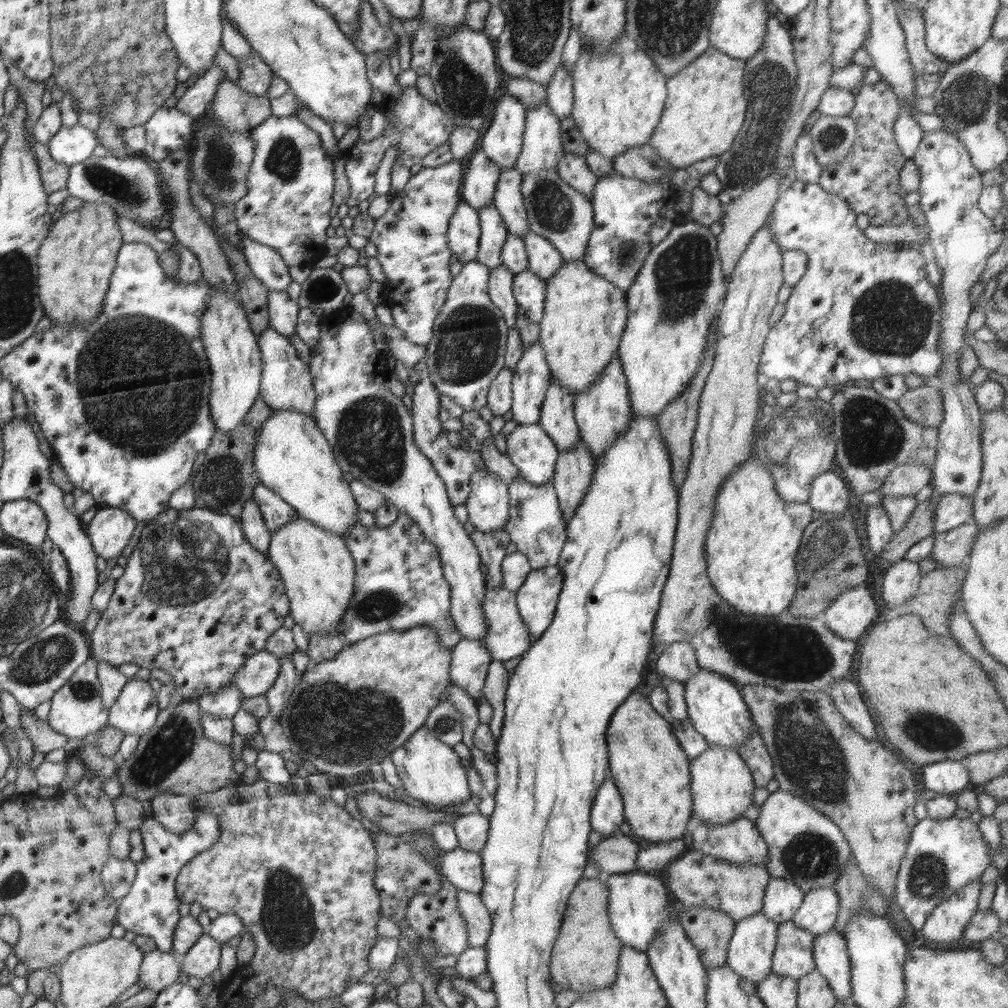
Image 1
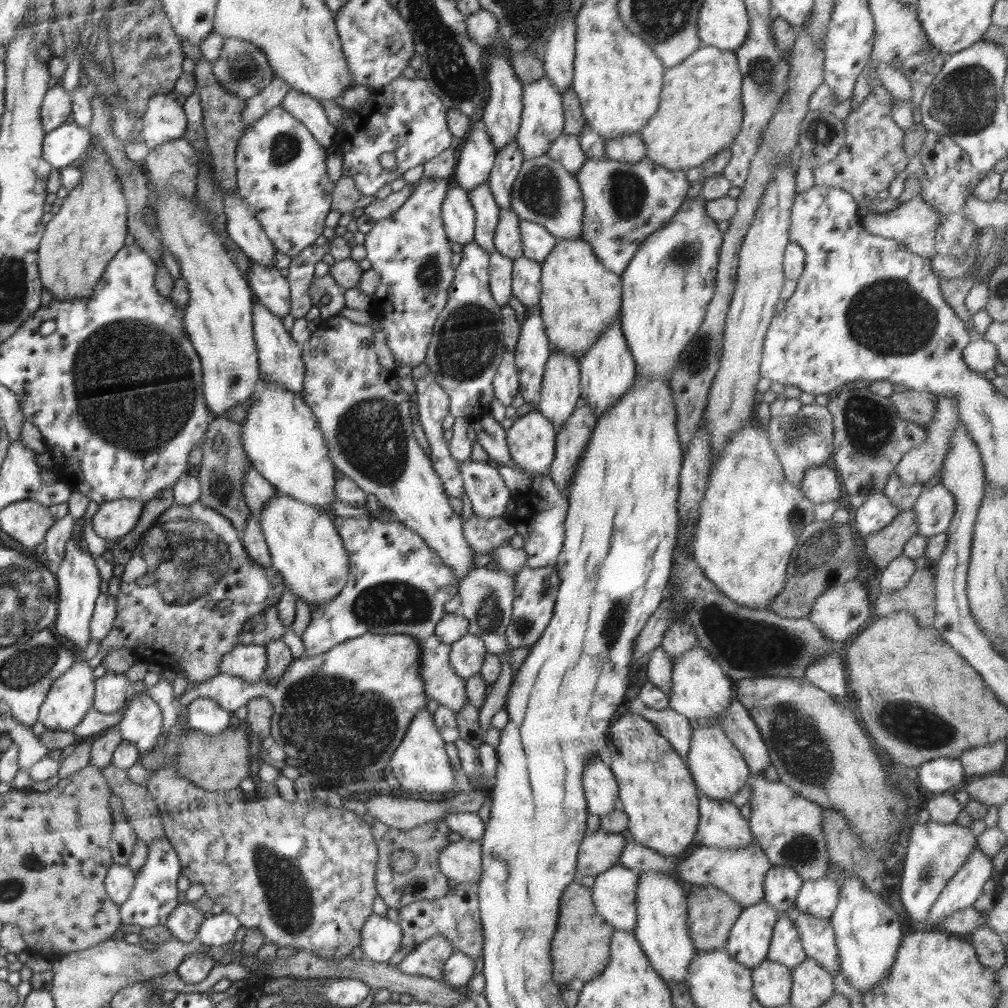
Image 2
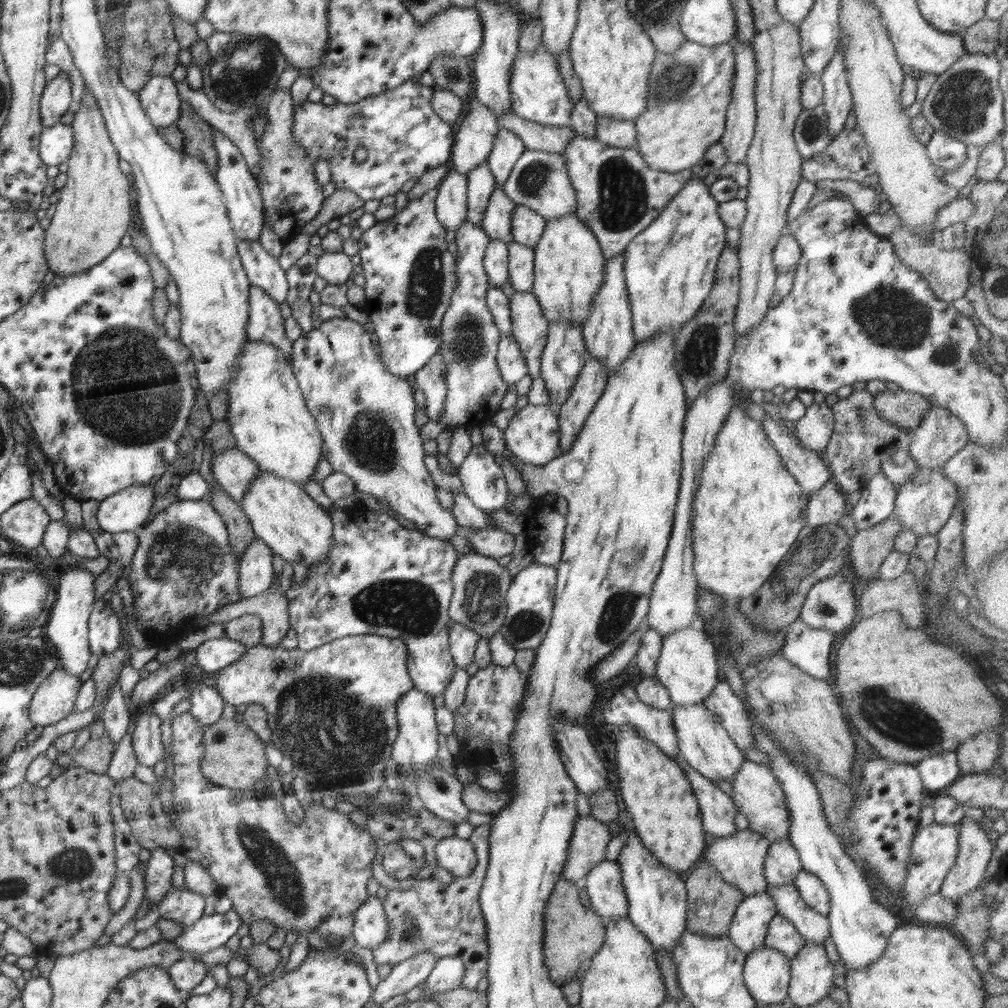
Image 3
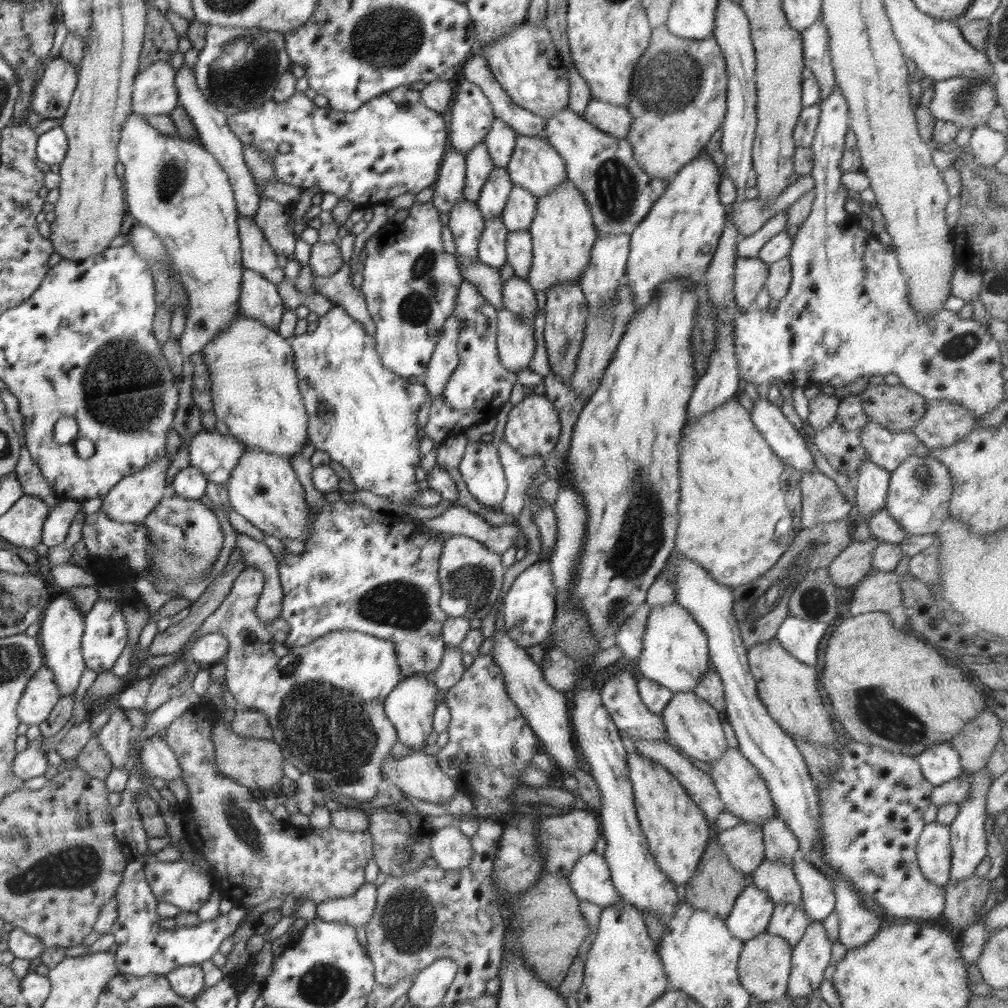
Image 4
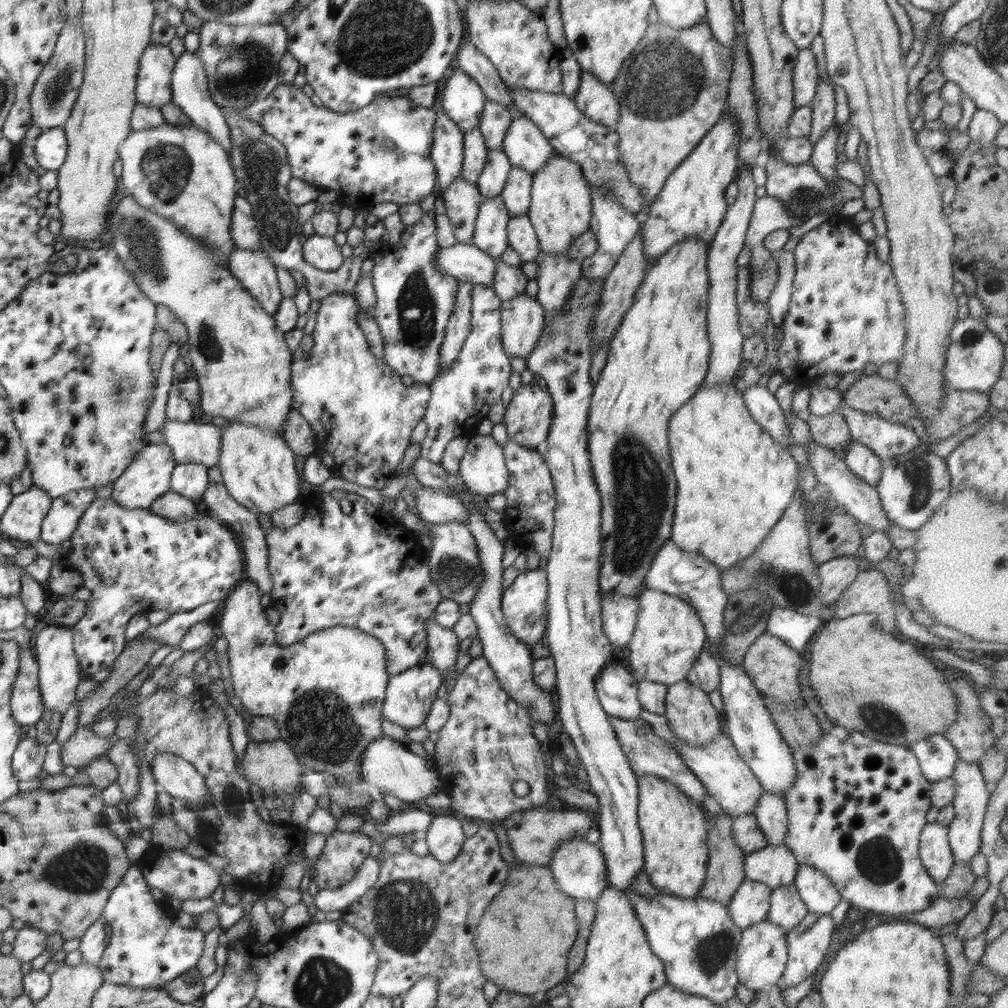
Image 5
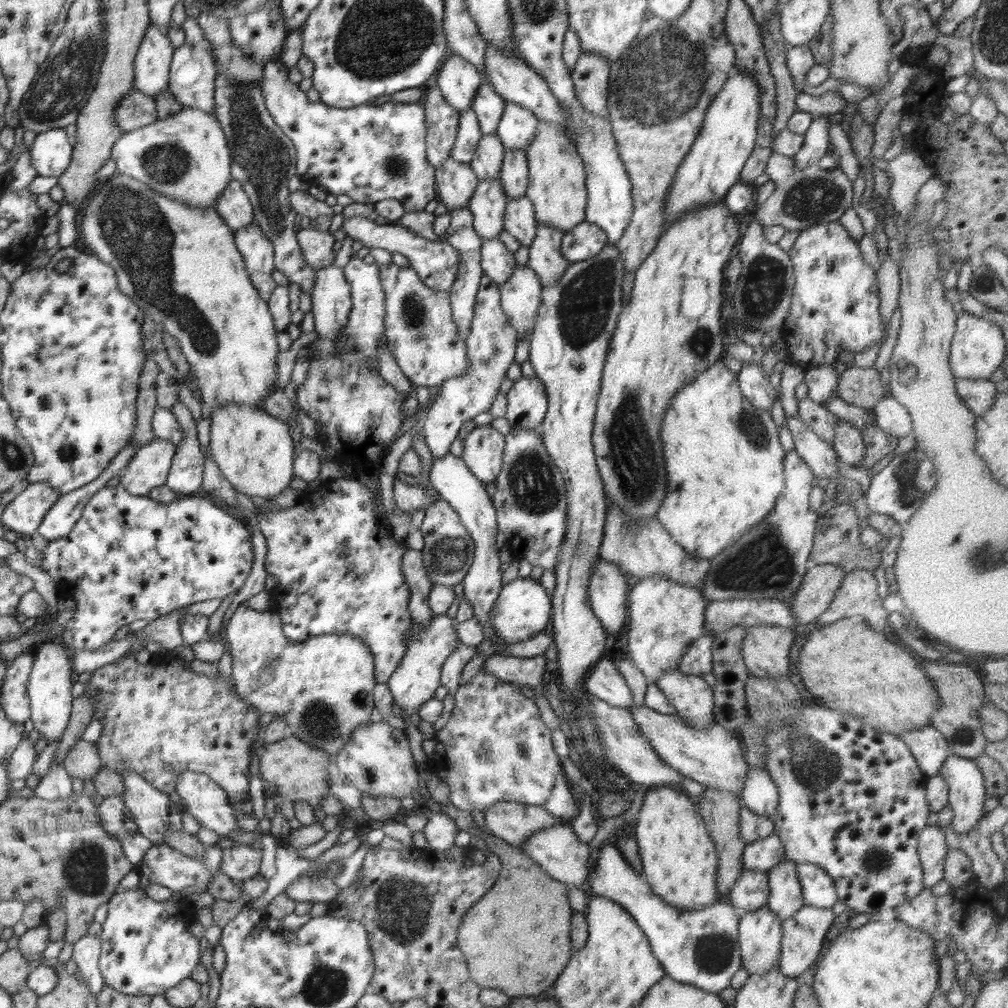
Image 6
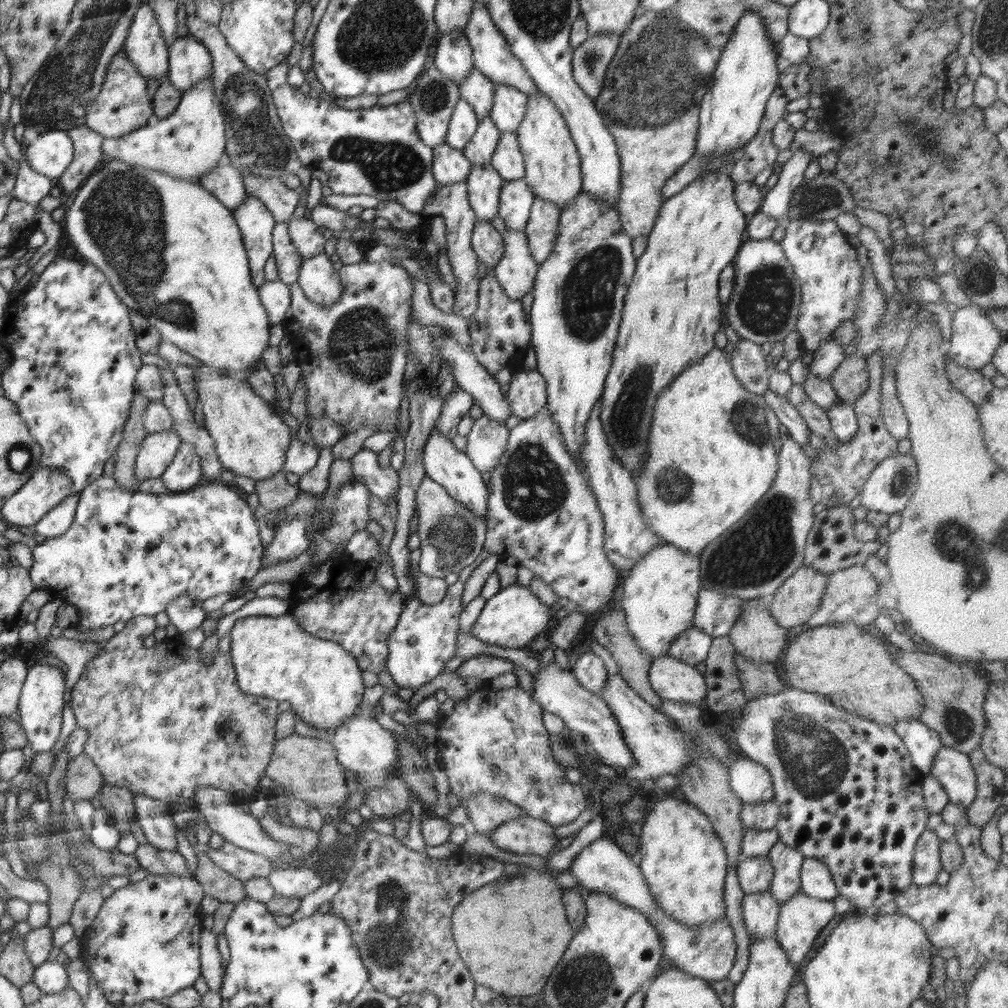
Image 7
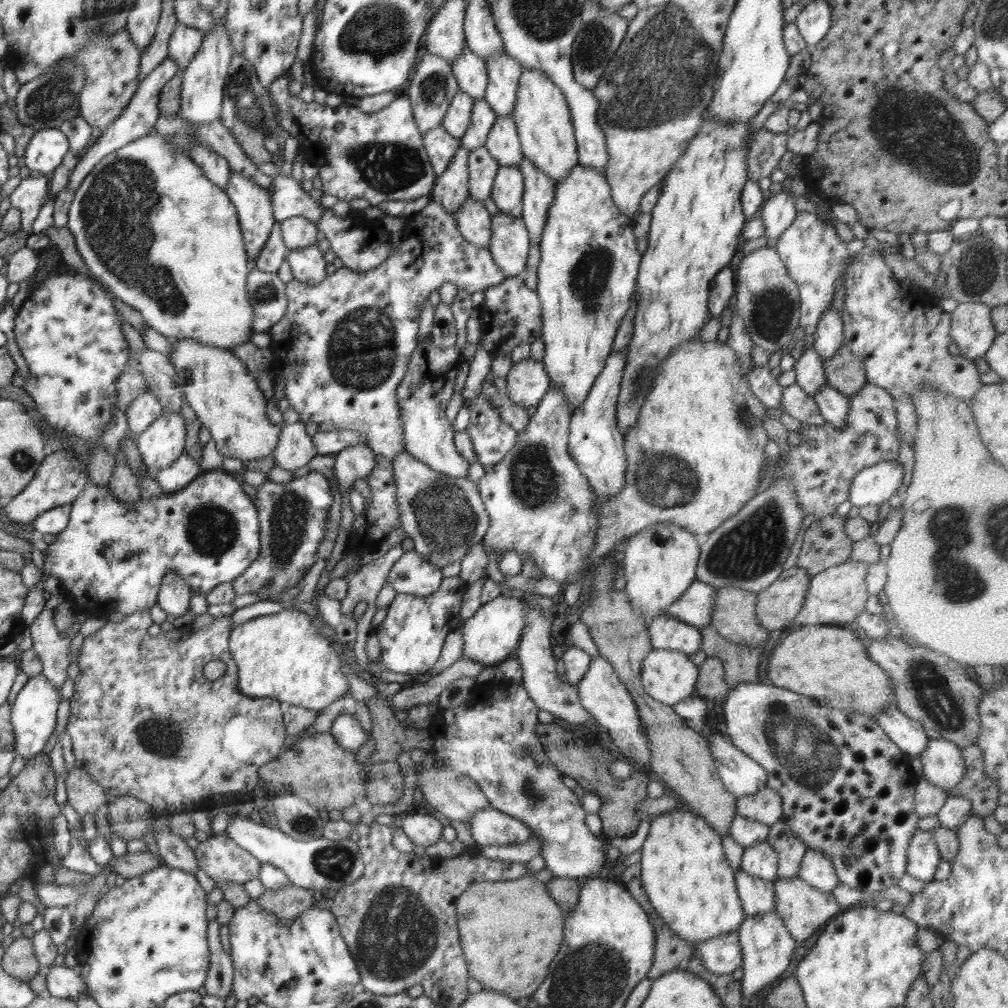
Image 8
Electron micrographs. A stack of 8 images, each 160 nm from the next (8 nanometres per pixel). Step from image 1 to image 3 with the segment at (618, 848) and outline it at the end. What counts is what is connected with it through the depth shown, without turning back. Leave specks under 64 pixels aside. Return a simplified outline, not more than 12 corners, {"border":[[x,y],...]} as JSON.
{"border":[[576,818],[562,878],[581,883],[605,860],[603,822]]}

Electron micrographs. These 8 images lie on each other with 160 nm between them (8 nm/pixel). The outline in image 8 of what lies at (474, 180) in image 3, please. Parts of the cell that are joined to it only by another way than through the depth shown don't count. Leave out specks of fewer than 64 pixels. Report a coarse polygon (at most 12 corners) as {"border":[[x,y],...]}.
{"border":[[459,90],[442,126],[461,139],[470,126],[473,98]]}

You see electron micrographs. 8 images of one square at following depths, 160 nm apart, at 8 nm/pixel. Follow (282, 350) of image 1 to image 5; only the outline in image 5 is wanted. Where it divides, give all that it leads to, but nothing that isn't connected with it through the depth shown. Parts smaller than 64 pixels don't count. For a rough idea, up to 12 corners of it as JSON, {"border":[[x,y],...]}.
{"border":[[237,248],[227,264],[236,280],[273,315],[283,294],[263,250]]}

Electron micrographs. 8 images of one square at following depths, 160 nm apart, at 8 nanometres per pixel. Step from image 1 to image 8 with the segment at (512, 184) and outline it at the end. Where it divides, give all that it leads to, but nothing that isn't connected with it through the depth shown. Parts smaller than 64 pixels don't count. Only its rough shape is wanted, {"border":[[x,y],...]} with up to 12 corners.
{"border":[[465,46],[452,62],[459,90],[473,100],[488,85],[485,60]]}

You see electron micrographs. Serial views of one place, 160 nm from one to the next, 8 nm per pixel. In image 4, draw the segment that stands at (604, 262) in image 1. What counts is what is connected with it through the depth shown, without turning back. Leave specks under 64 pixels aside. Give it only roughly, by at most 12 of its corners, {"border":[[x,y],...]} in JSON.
{"border":[[569,107],[546,118],[601,236],[631,234],[669,177]]}

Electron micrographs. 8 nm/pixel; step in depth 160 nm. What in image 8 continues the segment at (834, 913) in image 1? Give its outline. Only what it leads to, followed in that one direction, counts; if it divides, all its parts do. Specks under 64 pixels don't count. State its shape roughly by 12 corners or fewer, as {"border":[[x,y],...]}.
{"border":[[808,848],[797,874],[822,893],[839,885],[832,861]]}

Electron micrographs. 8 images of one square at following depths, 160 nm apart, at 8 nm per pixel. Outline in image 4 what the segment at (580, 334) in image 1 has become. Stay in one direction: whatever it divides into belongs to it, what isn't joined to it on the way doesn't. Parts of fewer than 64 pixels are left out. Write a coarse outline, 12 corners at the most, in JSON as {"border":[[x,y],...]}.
{"border":[[566,179],[538,198],[530,286],[579,283],[598,233]]}

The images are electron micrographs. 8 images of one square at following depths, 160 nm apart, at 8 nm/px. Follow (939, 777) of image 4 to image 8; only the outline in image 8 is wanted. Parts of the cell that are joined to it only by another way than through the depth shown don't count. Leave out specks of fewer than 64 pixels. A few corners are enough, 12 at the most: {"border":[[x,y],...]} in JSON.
{"border":[[895,704],[876,722],[896,746],[919,757],[930,739]]}

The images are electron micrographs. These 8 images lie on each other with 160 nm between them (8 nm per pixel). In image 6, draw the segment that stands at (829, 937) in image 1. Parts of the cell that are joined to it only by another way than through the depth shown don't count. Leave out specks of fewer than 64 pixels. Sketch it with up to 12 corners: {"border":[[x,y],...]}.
{"border":[[772,833],[746,845],[743,867],[770,871],[785,860],[785,848]]}

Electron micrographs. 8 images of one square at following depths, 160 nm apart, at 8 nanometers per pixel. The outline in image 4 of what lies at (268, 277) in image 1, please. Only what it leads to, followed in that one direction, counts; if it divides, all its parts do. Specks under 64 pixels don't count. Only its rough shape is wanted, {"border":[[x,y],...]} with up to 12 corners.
{"border":[[183,64],[174,84],[178,107],[198,142],[220,163],[238,215],[255,221],[261,198],[243,144]]}

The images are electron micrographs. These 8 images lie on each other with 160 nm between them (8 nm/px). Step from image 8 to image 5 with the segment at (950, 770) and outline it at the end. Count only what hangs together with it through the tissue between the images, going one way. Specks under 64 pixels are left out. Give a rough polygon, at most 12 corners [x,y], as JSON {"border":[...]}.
{"border":[[959,760],[955,817],[947,837],[955,862],[981,849],[991,792],[977,763]]}

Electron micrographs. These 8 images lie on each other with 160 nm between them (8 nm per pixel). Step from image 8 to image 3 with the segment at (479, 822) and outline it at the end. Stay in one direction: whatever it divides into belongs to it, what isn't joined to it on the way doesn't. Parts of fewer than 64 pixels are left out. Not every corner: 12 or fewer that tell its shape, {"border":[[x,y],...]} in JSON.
{"border":[[597,864],[581,881],[592,912],[628,918],[622,871]]}

